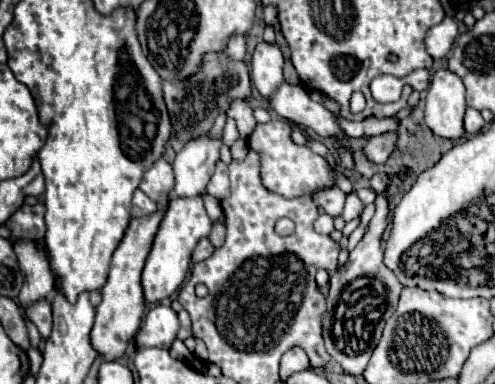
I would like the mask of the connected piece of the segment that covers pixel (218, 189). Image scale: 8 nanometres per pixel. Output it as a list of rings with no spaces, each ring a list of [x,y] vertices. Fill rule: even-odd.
[[[219,162],[215,174],[211,176],[211,182],[207,184],[207,194],[211,194],[217,200],[223,200],[229,196],[229,172],[227,172],[227,164]]]

